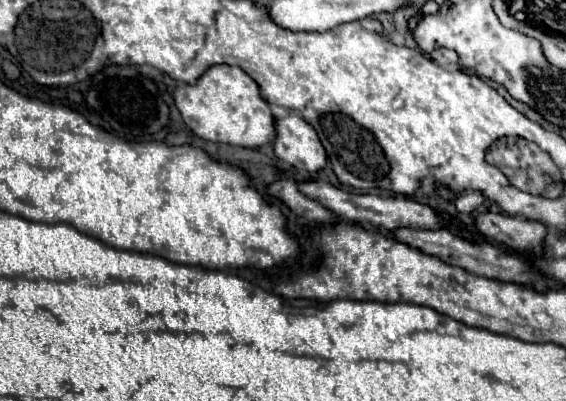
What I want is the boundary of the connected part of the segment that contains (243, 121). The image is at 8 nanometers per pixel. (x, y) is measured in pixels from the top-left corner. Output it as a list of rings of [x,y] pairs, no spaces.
[[[216,64],[210,66],[198,80],[196,84],[178,84],[174,88],[174,106],[178,108],[178,112],[182,114],[184,124],[200,138],[210,140],[210,142],[224,142],[224,144],[232,144],[232,146],[250,146],[250,148],[258,148],[264,144],[274,142],[274,116],[270,112],[270,106],[260,98],[260,90],[256,86],[256,82],[240,68],[236,66],[228,66],[228,64]]]

